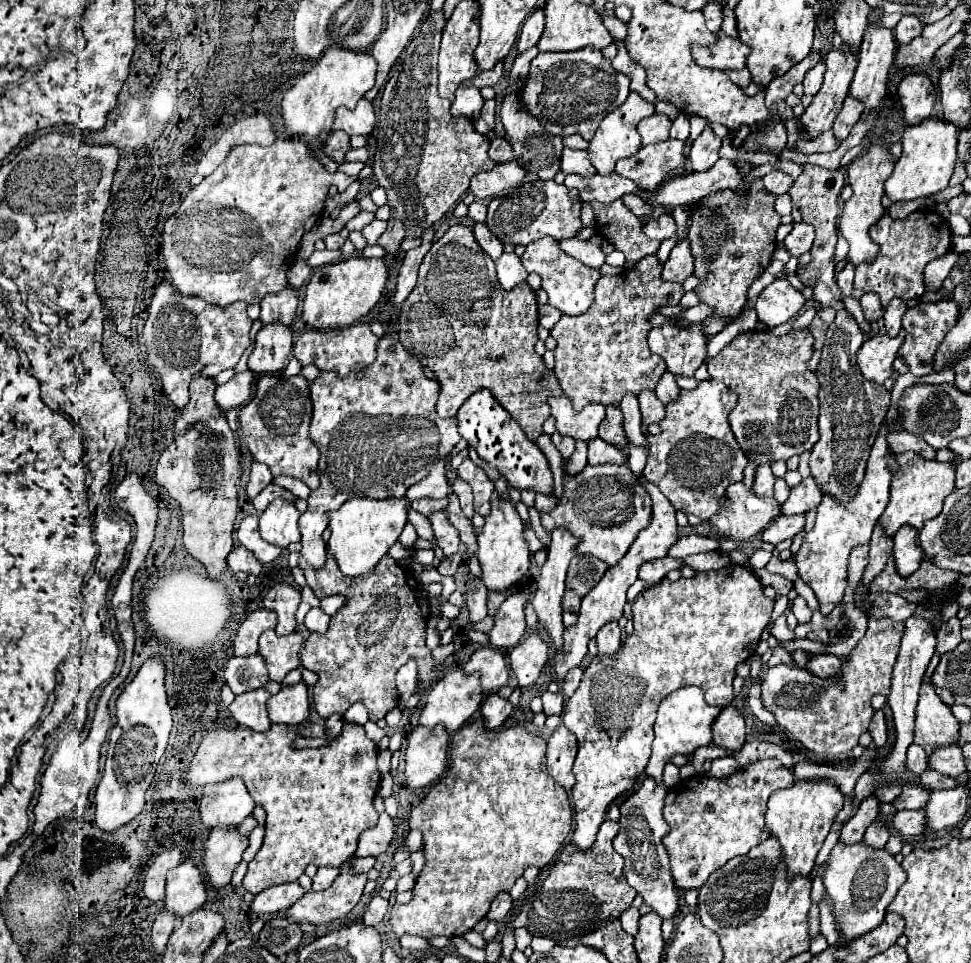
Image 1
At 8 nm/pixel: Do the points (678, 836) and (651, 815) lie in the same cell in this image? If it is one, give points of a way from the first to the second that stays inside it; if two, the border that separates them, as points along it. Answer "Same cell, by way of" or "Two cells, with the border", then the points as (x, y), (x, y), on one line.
Two cells, with the border (669, 789), (663, 807), (663, 817), (670, 825), (670, 831), (662, 838), (662, 842), (668, 851), (670, 870), (672, 871), (676, 888), (679, 889)

